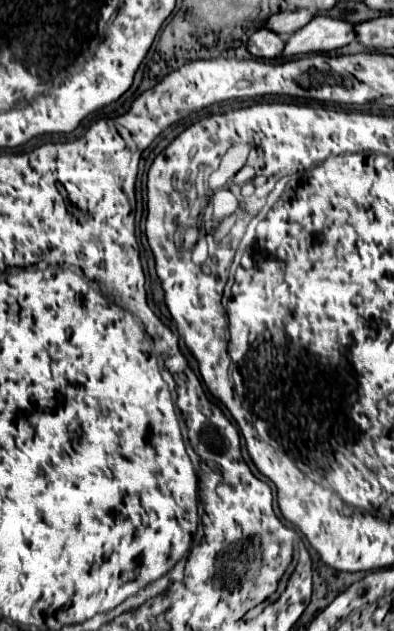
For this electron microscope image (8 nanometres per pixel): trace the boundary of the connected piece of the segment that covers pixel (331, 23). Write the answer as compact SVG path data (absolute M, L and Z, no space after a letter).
M315 16L307 26L289 36L283 56L331 52L357 40L355 24L331 16Z

